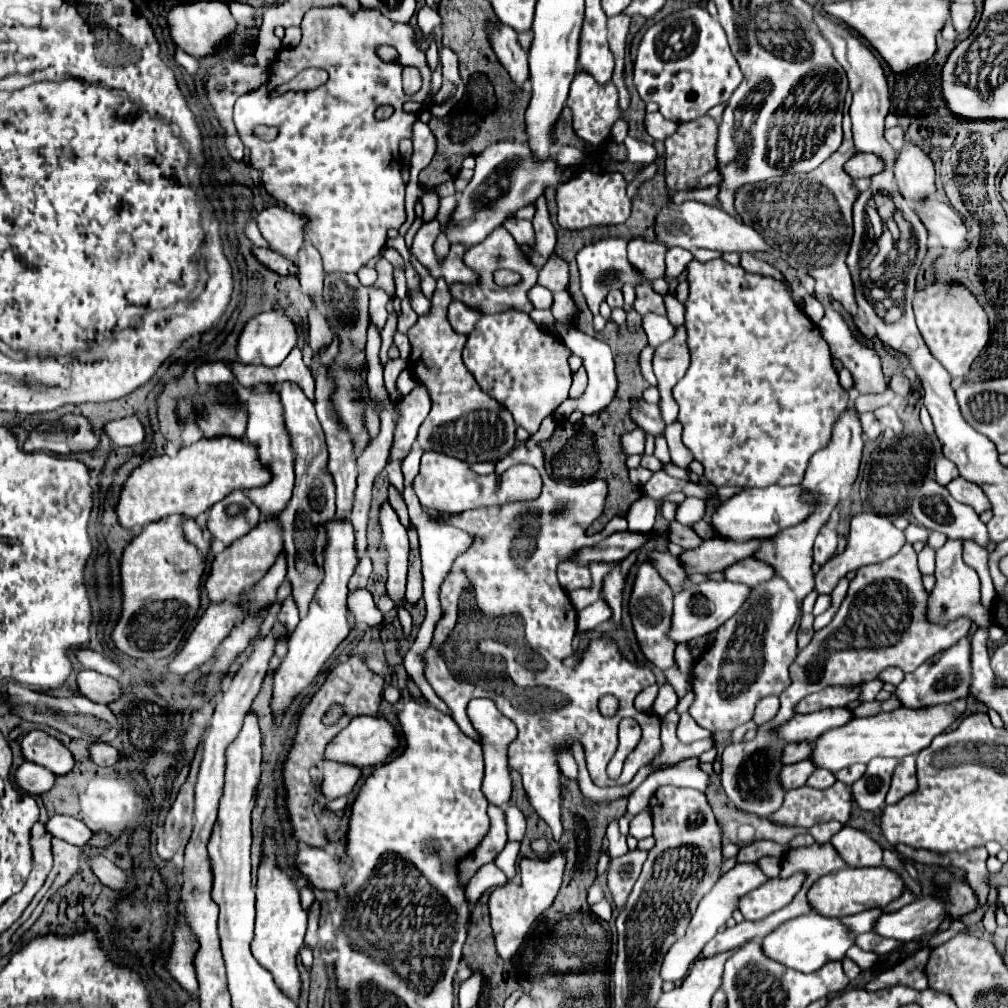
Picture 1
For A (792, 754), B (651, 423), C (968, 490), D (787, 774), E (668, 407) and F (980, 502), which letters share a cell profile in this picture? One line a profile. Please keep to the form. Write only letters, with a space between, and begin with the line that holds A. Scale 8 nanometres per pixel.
A
B
C F
D
E

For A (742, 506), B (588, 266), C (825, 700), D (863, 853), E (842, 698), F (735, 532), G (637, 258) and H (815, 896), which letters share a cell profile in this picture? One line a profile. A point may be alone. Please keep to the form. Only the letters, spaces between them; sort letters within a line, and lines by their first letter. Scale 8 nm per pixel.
A F
B
C E
D
G
H

